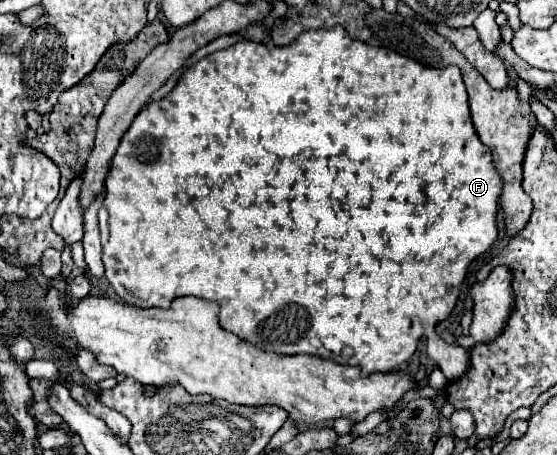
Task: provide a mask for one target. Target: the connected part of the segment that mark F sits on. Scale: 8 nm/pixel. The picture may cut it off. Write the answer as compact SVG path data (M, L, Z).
M331 27L331 29L319 29L319 31L305 31L303 35L299 35L299 39L295 39L293 43L289 43L287 47L267 47L265 43L251 43L251 41L239 41L227 49L215 51L211 55L207 55L205 59L201 59L199 63L195 63L193 67L189 67L179 83L175 85L175 89L161 101L151 103L149 107L145 107L133 121L133 125L129 127L129 131L123 135L121 145L113 157L111 169L107 173L107 179L104 181L107 187L107 195L98 212L101 243L103 248L102 260L105 263L105 277L111 283L111 287L115 289L115 293L127 301L129 305L135 307L169 307L173 299L177 297L185 297L185 295L193 295L193 297L203 297L209 301L215 301L221 307L219 319L221 325L235 333L237 337L257 345L263 351L271 351L271 353L279 353L279 355L295 355L295 353L307 353L307 355L319 355L325 359L333 359L333 361L343 361L341 353L345 347L353 349L353 357L349 361L349 365L359 365L361 367L361 375L367 377L375 371L393 371L397 369L401 363L405 363L417 349L419 339L425 335L425 327L435 327L439 321L445 321L457 299L459 299L459 291L461 291L461 283L465 281L467 269L471 265L471 261L475 261L479 255L483 255L485 251L491 249L491 245L497 239L497 209L499 209L499 195L501 195L501 177L493 167L491 161L491 151L479 141L479 137L475 135L473 123L471 123L471 115L469 115L469 103L467 103L467 91L461 79L461 71L457 67L445 67L445 69L431 69L425 67L421 63L415 63L413 59L407 59L399 53L381 49L381 47L371 47L363 41L355 41L347 35L347 31L343 31L343 27Z

